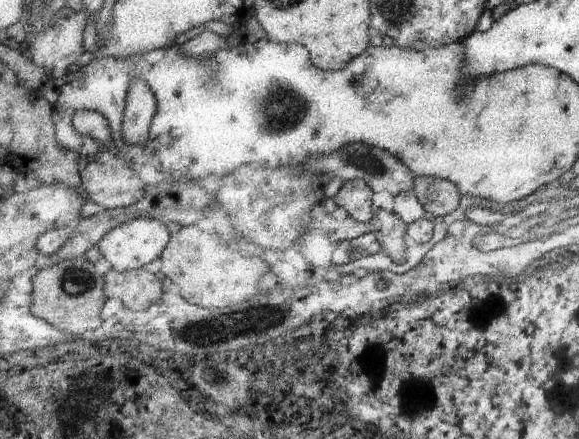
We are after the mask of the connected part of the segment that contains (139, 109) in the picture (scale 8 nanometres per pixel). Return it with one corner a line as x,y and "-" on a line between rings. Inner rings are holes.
141,77
131,81
124,106
123,135
125,135
125,142
122,145
143,145
149,137
153,117
157,113
157,99
147,85
147,81
143,81

